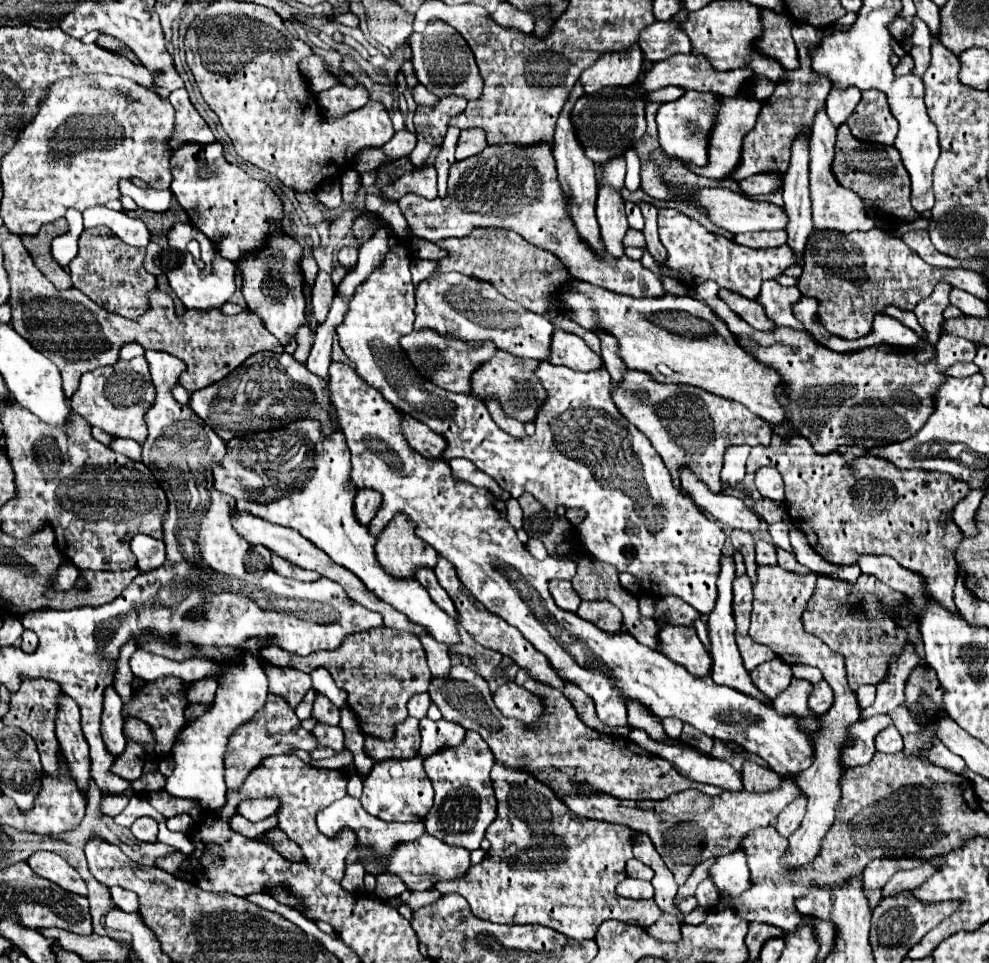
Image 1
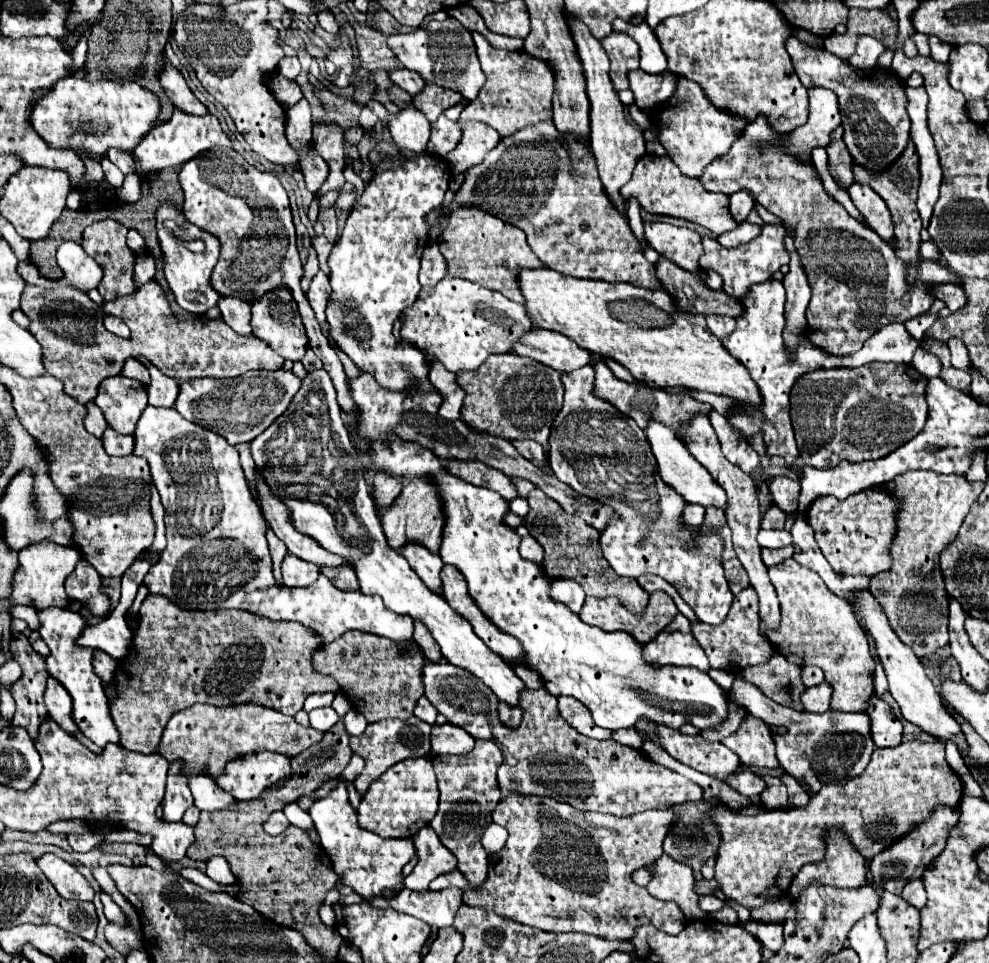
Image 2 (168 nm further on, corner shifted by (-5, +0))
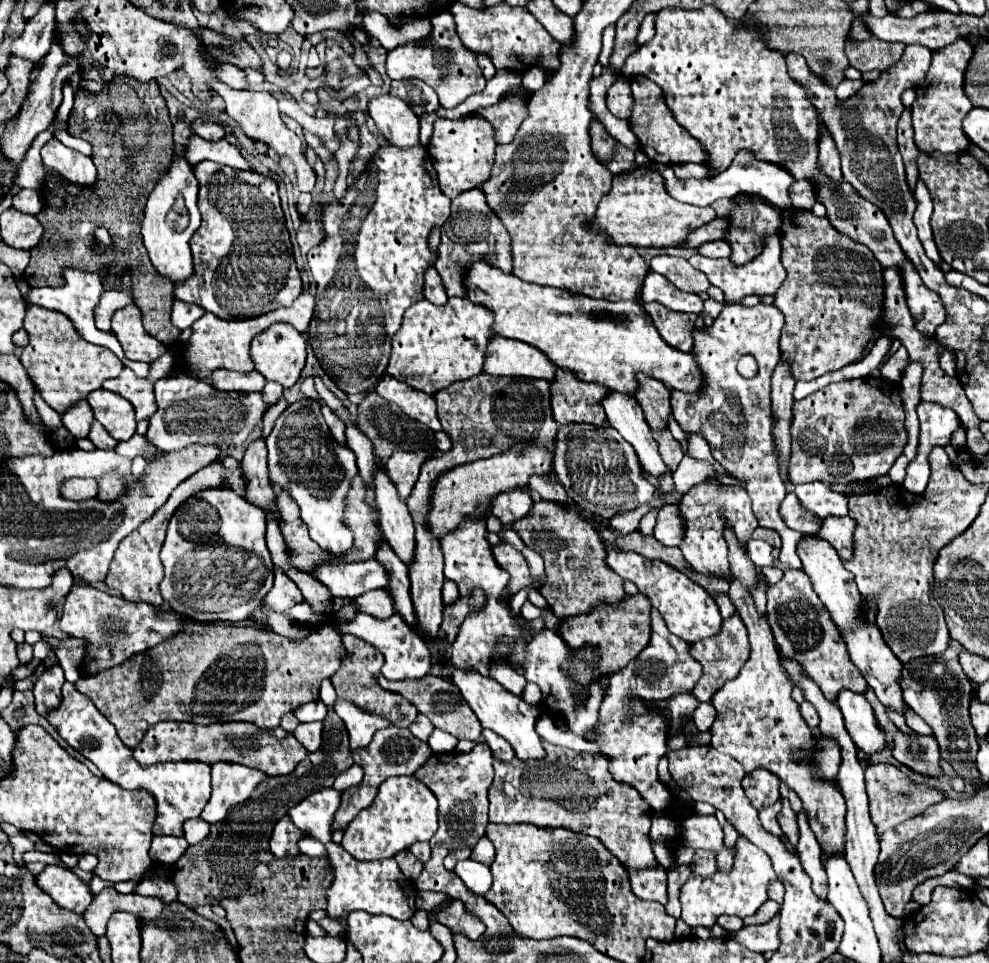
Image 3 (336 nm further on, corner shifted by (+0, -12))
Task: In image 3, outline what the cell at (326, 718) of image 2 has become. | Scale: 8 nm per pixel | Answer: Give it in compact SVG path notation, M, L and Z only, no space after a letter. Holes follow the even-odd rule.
M315 721L315 723L301 723L293 735L307 751L317 751L321 747L321 733L323 721Z

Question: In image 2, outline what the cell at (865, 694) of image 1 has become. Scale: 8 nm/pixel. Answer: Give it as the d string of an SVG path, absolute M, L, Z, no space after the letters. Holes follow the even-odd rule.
M874 657L874 661L876 661L876 677L874 677L874 687L876 687L876 695L882 695L882 693L886 691L886 687L888 687L888 683L886 683L886 675L884 675L882 667L880 667L878 657Z

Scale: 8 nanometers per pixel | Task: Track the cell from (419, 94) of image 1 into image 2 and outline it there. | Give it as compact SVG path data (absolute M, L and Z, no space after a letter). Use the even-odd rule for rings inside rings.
M400 67L388 69L388 77L390 77L390 81L392 81L394 85L402 87L402 89L408 91L410 95L416 95L416 93L422 91L422 87L424 87L422 77L418 77L418 73L408 71L408 69L404 69L404 67L402 67L402 69L400 69Z

